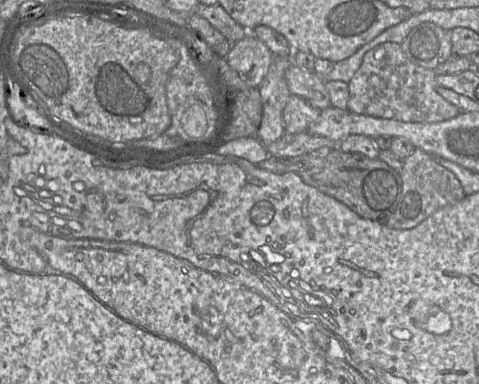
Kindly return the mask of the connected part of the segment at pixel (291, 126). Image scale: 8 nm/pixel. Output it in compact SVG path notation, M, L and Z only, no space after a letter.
M291 94L283 110L285 133L305 132L319 118L320 113L320 109L313 107L305 99Z

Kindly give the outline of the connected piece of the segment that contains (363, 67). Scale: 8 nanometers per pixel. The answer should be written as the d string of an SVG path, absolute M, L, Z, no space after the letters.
M395 42L382 43L365 53L349 86L347 109L355 114L403 122L436 123L452 119L460 109L436 91L433 69L412 63Z

